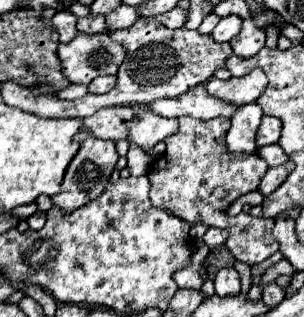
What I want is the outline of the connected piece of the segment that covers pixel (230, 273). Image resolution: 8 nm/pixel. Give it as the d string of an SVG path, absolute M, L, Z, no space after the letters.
M225 266L215 274L215 294L219 296L233 296L241 292L239 272L233 266Z

